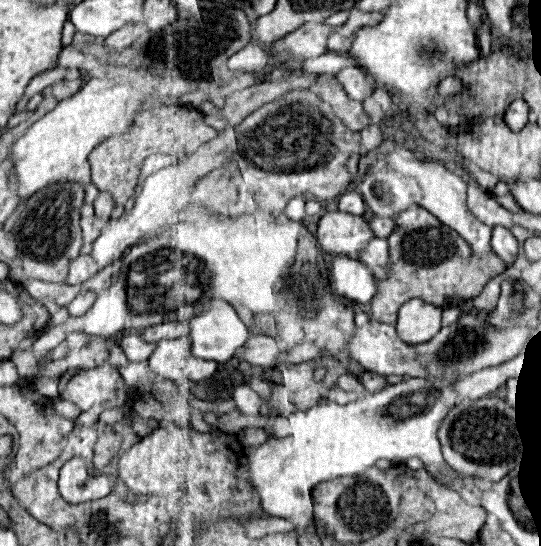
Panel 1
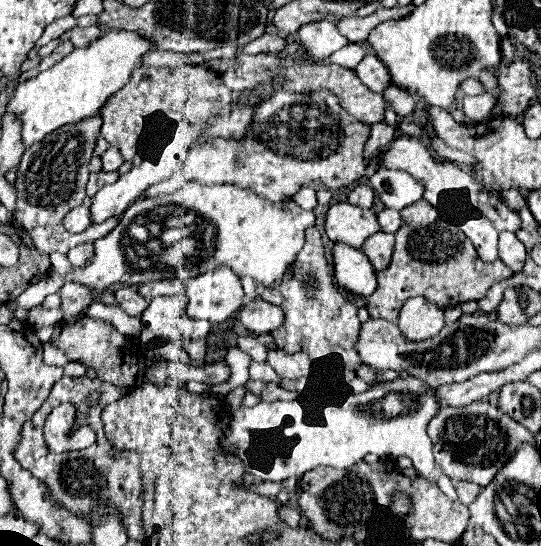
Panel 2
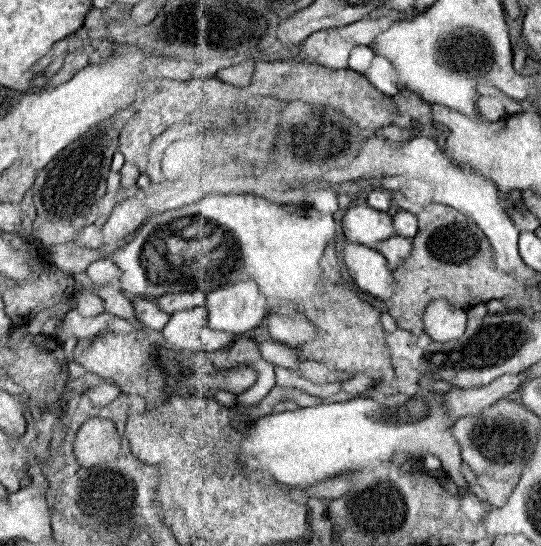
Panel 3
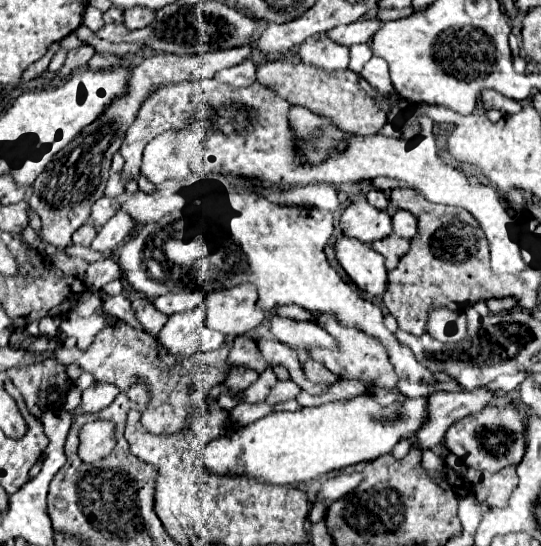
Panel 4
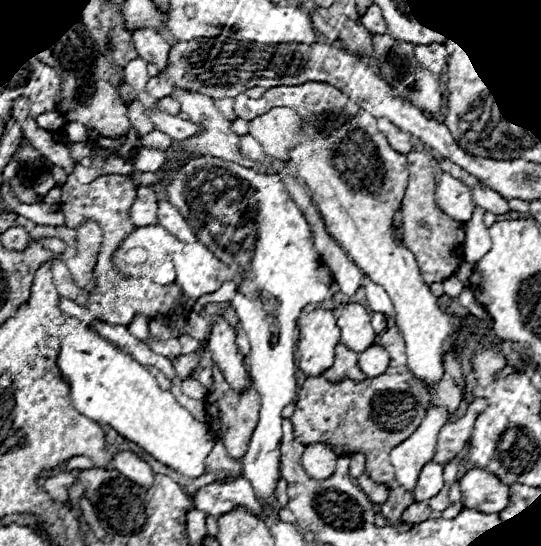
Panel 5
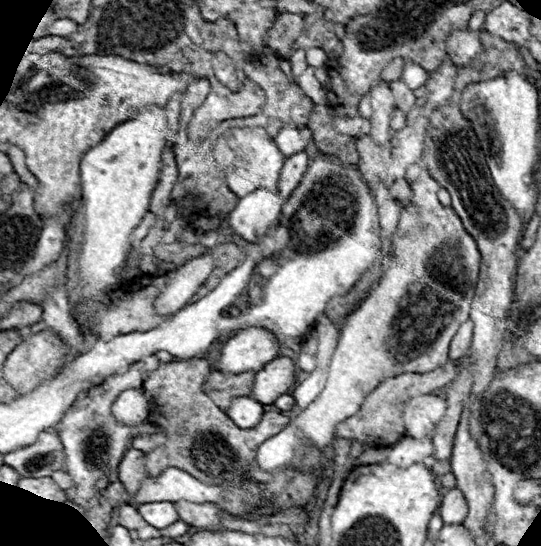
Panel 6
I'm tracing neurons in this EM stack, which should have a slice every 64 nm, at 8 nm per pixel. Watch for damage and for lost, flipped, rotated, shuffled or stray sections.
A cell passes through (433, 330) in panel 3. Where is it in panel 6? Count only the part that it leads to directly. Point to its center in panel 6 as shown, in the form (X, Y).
(129, 409)

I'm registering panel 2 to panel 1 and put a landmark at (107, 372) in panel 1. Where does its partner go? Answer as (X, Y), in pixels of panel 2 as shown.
(101, 323)

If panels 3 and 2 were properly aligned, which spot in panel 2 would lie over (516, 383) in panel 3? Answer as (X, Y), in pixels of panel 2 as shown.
(490, 384)

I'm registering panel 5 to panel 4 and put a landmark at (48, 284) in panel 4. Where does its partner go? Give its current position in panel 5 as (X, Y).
(113, 110)

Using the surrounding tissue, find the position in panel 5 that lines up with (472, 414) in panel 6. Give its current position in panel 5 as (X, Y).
(466, 155)

